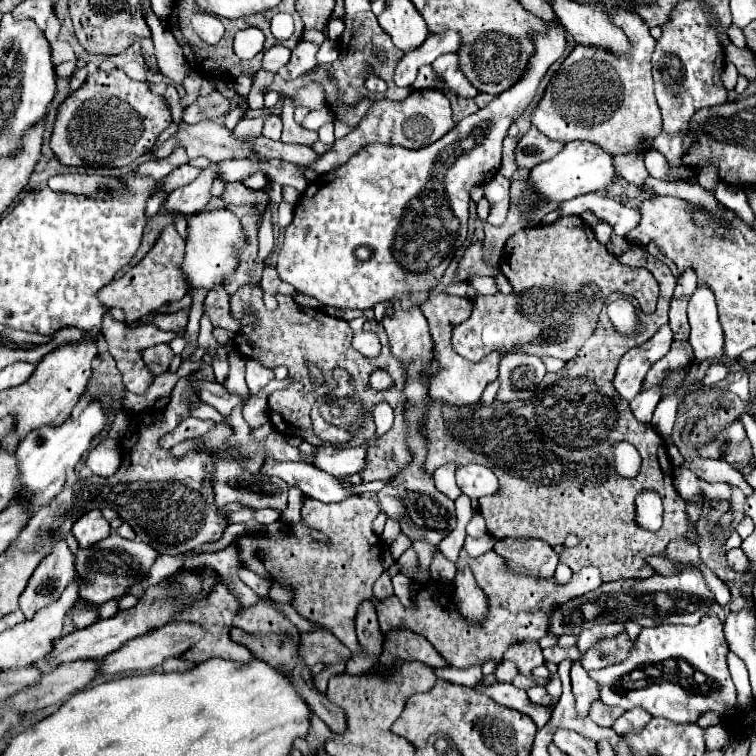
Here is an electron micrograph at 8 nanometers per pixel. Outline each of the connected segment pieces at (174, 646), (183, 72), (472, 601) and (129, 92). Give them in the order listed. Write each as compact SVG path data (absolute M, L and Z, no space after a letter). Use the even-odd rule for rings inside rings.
M169 622L169 624L153 630L151 634L139 636L137 640L129 640L117 652L105 656L105 660L101 660L101 674L119 674L119 672L129 672L129 670L151 670L151 668L159 666L169 656L181 656L193 644L197 644L203 636L205 636L205 630L201 628L201 624Z
M151 2L147 4L145 20L153 32L151 38L155 42L155 58L157 58L161 74L165 74L167 78L171 78L175 82L183 82L183 78L189 74L189 64L185 64L183 50L177 44L175 36L171 32L167 32L167 28L161 24L161 20L153 14Z
M469 566L459 568L451 584L453 584L453 598L459 604L461 616L473 624L481 624L489 614L489 598L485 598L485 592L477 588L471 568Z
M113 68L109 72L97 70L89 74L87 82L69 94L69 98L59 106L55 128L51 134L51 150L65 166L111 166L123 168L133 164L135 158L145 154L159 136L171 123L171 113L163 96L155 94L147 82L131 80L123 70Z

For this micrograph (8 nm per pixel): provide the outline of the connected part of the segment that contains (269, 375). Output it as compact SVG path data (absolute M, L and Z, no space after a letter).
M247 359L245 368L245 380L251 394L259 394L259 390L263 386L267 386L267 382L271 382L275 378L273 376L273 370L267 368L267 366L263 366L259 360Z

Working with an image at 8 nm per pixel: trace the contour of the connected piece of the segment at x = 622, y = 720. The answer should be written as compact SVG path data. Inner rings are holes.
M633 708L627 710L623 716L619 716L613 724L613 730L617 734L627 734L627 732L641 732L641 728L651 720L651 716L643 708Z

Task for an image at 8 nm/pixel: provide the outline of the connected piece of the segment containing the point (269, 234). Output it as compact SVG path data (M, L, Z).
M267 207L258 232L259 251L256 259L257 263L263 263L274 247L274 232L271 218L271 212L269 207Z

